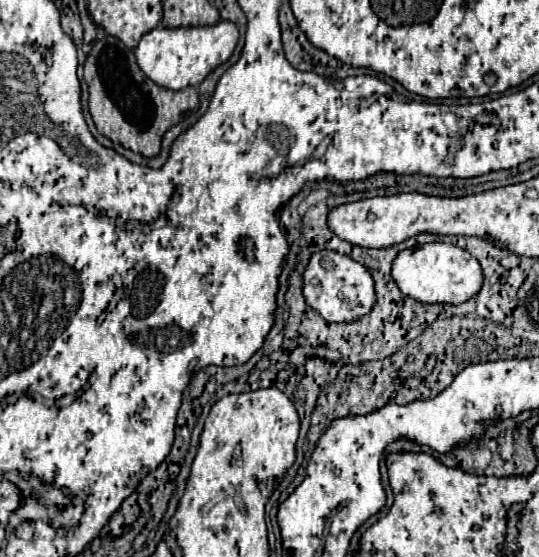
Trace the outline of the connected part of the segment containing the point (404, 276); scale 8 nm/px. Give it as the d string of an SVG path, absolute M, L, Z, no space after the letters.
M424 243L416 249L404 249L392 261L392 279L398 289L420 303L460 305L474 297L482 287L480 263L464 249L448 243Z

